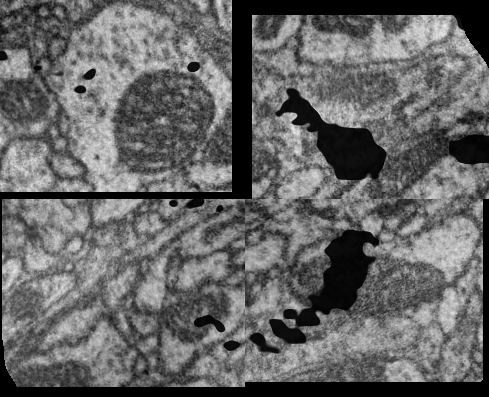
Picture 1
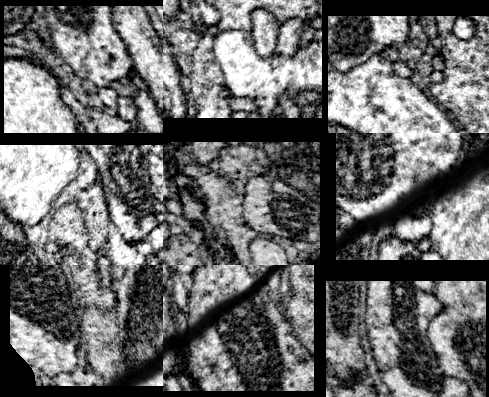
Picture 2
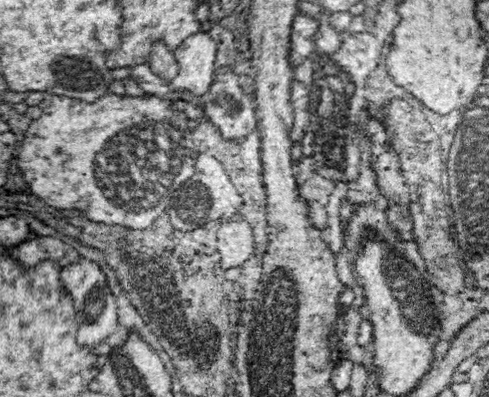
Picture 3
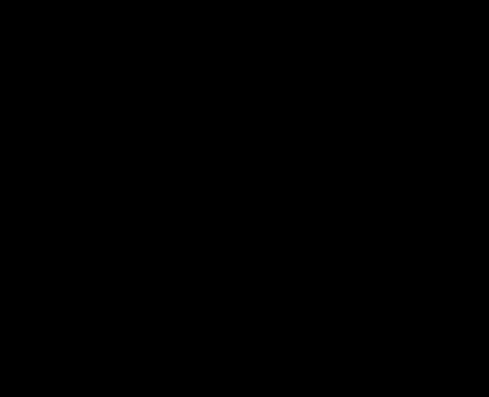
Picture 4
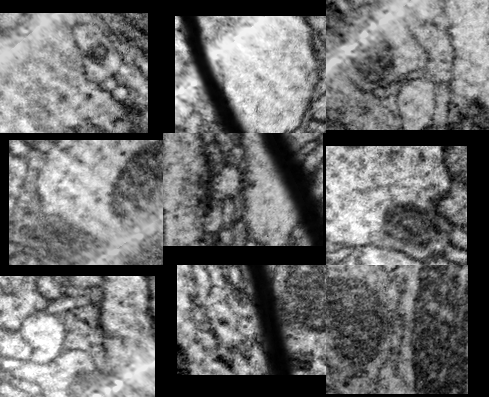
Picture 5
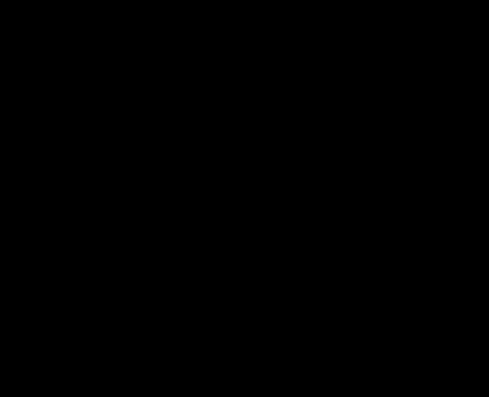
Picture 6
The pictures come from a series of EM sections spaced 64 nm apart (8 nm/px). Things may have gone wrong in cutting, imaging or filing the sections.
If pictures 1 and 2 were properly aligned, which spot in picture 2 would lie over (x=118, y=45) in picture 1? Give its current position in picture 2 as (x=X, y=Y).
(x=411, y=130)

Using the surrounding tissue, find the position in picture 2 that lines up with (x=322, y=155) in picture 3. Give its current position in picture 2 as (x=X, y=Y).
(x=151, y=216)

